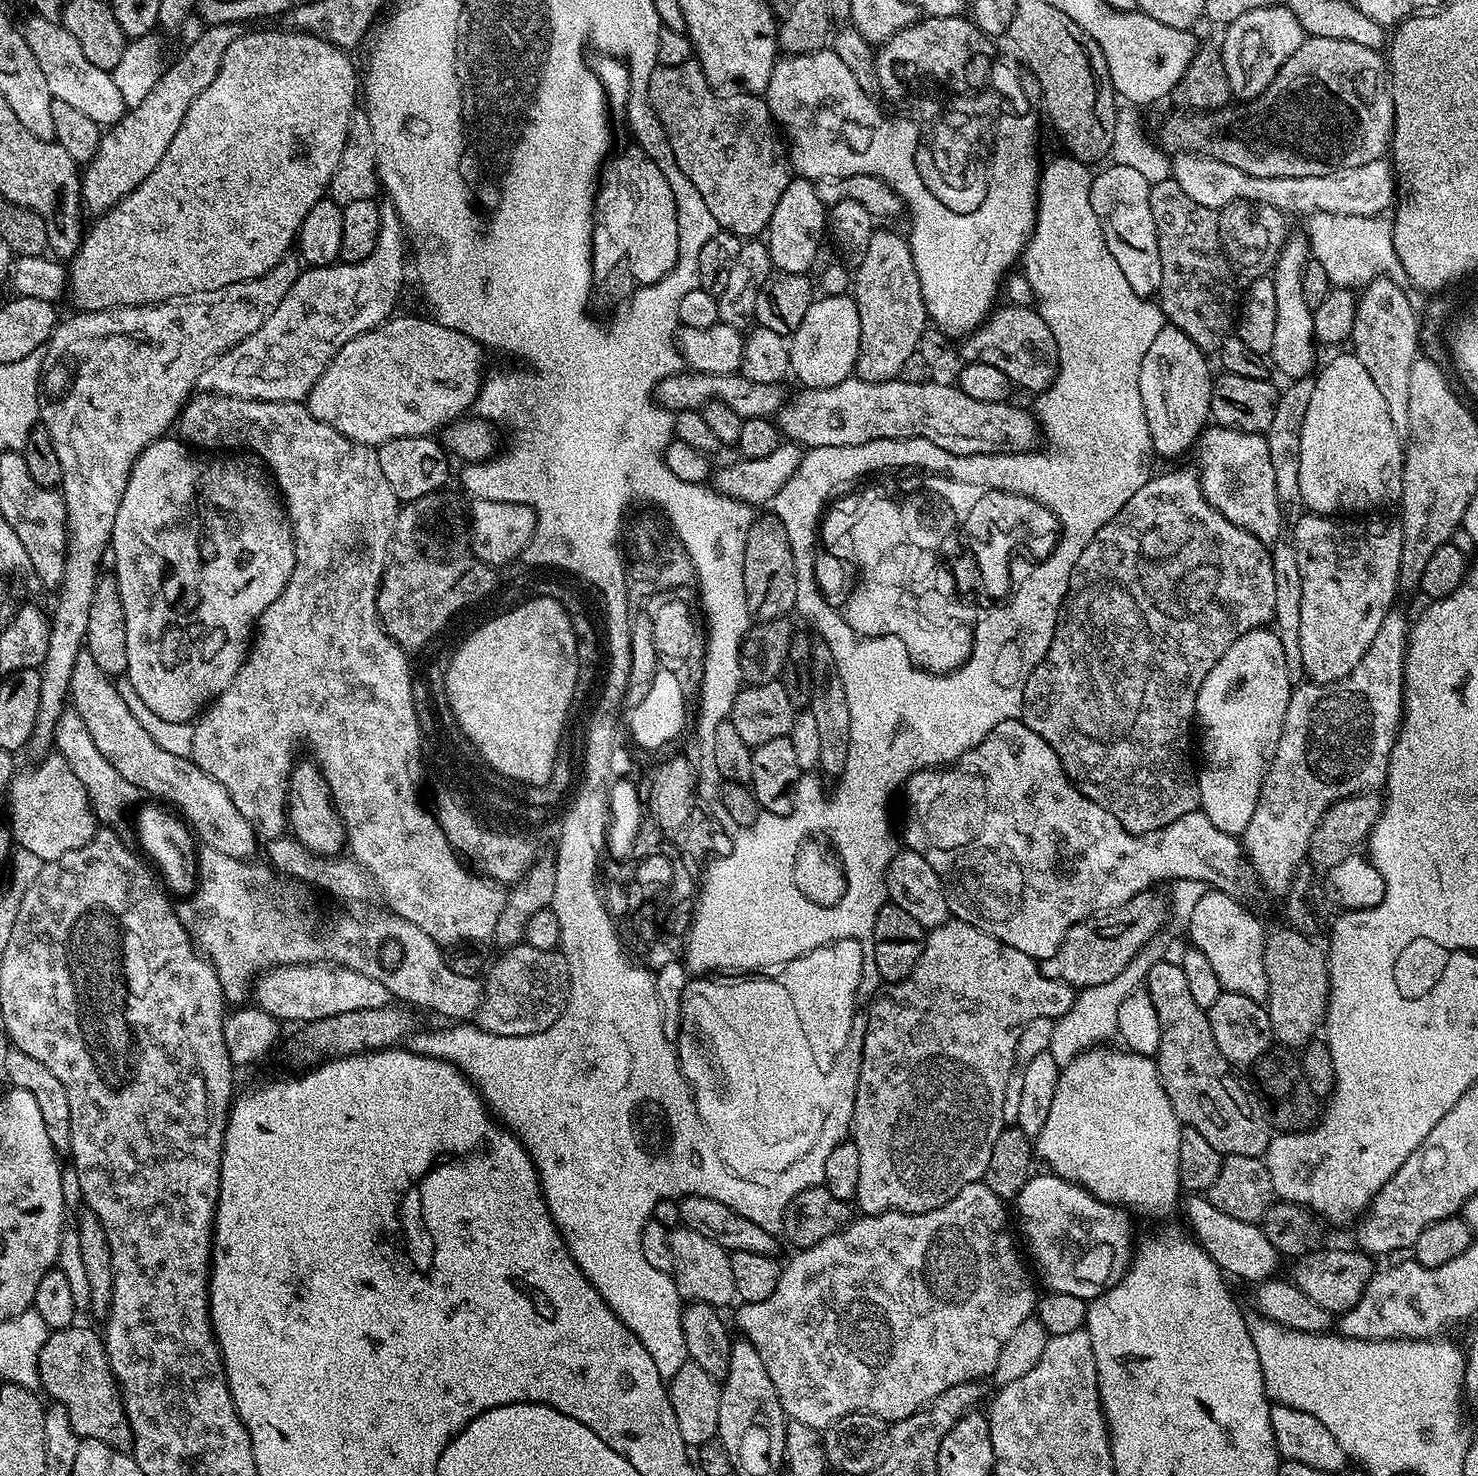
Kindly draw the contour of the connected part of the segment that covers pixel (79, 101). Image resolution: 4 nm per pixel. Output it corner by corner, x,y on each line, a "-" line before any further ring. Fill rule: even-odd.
31,15
22,31
34,58
39,62
42,74
49,83
53,99
67,102
77,107
82,114
89,115
96,124
111,126
124,116
126,107
120,89
116,86
111,73
94,66
85,57
78,40
61,23
40,16

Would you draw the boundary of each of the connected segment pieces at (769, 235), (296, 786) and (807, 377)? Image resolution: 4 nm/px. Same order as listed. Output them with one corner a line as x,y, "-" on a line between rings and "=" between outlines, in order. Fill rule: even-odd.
807,178
789,179
766,229
766,243
773,265
781,272
807,273
816,260
823,236
826,236
826,205
818,198
815,183
=
305,758
301,764
300,761
293,763
292,772
288,775
286,824
296,843
316,858
336,858
345,851
344,823
336,811
326,778
311,759
=
821,295
813,299
810,310
806,310
806,318
802,318
802,326
790,337
790,372
808,388
829,388
841,384
843,380
853,375
858,358
860,345
860,319
856,309
856,301
851,295
827,296

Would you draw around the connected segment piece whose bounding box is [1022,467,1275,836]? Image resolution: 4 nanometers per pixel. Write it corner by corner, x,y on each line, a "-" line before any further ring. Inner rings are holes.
1180,468
1169,474
1165,480
1149,479
1148,484
1142,486
1132,500
1126,502
1121,512
1106,522
1086,550
1074,562
1074,570
1068,583
1068,592
1064,595
1064,602
1060,605
1060,616
1056,620
1054,638
1048,647
1044,661
1030,674
1024,687
1024,707
1022,719
1025,729
1033,737
1049,744
1058,754
1064,773
1068,775
1073,786
1083,796
1090,798
1102,810
1106,810
1127,832
1133,836
1145,836
1159,828
1165,828
1170,822
1182,818
1194,808
1194,784
1188,780
1188,747
1194,744
1194,721
1196,720
1196,695
1200,693
1200,685
1214,670
1214,666
1230,650
1230,646
1240,636
1247,632
1267,625
1273,619
1275,610
1274,566
1264,564
1264,555
1269,552
1261,544
1258,537
1231,524
1217,510
1209,504
1200,489
1200,477
1197,469
-
1160,504
1164,504
1164,512
1168,516
1160,516

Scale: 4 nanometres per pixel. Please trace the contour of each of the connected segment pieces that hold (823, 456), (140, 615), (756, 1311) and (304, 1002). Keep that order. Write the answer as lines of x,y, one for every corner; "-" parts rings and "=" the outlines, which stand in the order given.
921,436
909,440
871,440
858,446
818,446
807,449
801,455
796,473
782,486
774,501
774,514
785,526
800,524
806,526
816,520
816,504
821,505
827,493
839,481
864,473
869,469
881,469
882,466
906,467
909,470
923,470
941,476
957,475
958,458
953,452
941,450
=
176,438
168,439
154,441
138,457
136,465
128,475
128,485
122,494
118,514
114,518
110,552
111,555
116,555
114,575
122,598
122,608
126,614
126,680
132,683
132,688
136,691
135,699
154,710
158,718
183,724
191,721
191,716
195,717
209,702
215,701
216,697
232,683
234,674
244,663
249,651
250,629
268,609
270,602
274,602
274,598
282,594
296,565
296,551
286,509
269,481
268,485
258,473
248,472
247,466
239,464
236,460
199,460
198,457
192,456
193,449
187,443
=
977,1182
963,1188
950,1202
929,1212
861,1215
853,1219
839,1234
797,1251
796,1257
789,1264
783,1265
774,1294
770,1294
762,1302
741,1303
736,1312
739,1335
752,1343
754,1350
758,1350
770,1382
774,1382
774,1390
778,1394
780,1405
784,1407
785,1417
819,1430
829,1428
835,1420
848,1412
872,1412
885,1422
897,1422
919,1412
952,1386
979,1381
979,1376
991,1377
998,1362
998,1354
1002,1354
1002,1346
1006,1346
1006,1338
1010,1338
1010,1334
1018,1330
1023,1320
1033,1315
1038,1299
1038,1292
1032,1289
1033,1273
1030,1268
1028,1273
1028,1268
1016,1249
1016,1240
1012,1237
1011,1230
1004,1228
1004,1208
1005,1201
999,1200
985,1184
=
328,962
281,964
279,968
267,969
254,984
255,1007
275,1016
281,1022
287,1020
307,1022
354,1010
374,1010
383,1008
389,1000
390,997
382,982
374,982
374,978
366,978
366,974
333,966

